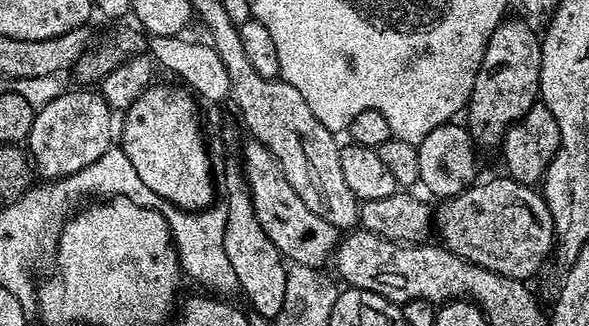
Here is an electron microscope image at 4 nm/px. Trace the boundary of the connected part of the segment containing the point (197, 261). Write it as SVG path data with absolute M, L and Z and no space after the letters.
M213 203L210 208L201 208L199 212L190 212L175 206L168 206L163 209L166 222L172 231L172 240L176 243L176 253L180 256L180 267L183 275L200 284L205 284L205 289L219 294L224 298L232 298L240 292L238 274L234 274L234 266L230 266L230 258L226 255L226 212L223 203Z

